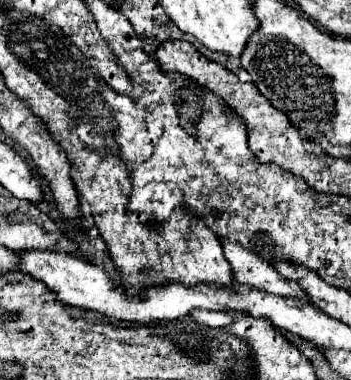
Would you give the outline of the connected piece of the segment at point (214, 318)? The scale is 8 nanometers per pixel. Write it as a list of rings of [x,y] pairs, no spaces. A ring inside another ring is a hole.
[[[193,309],[189,315],[191,315],[191,319],[193,319],[197,325],[213,327],[213,329],[223,329],[223,327],[229,327],[229,325],[233,323],[233,317],[231,317],[231,315],[227,315],[227,313],[217,313],[217,311]]]

